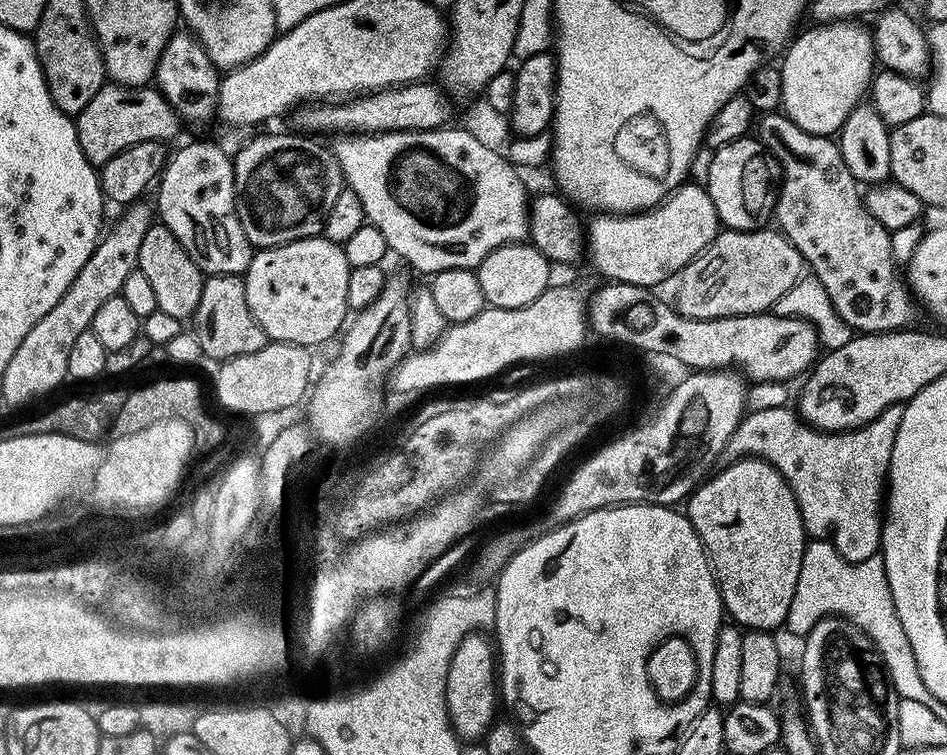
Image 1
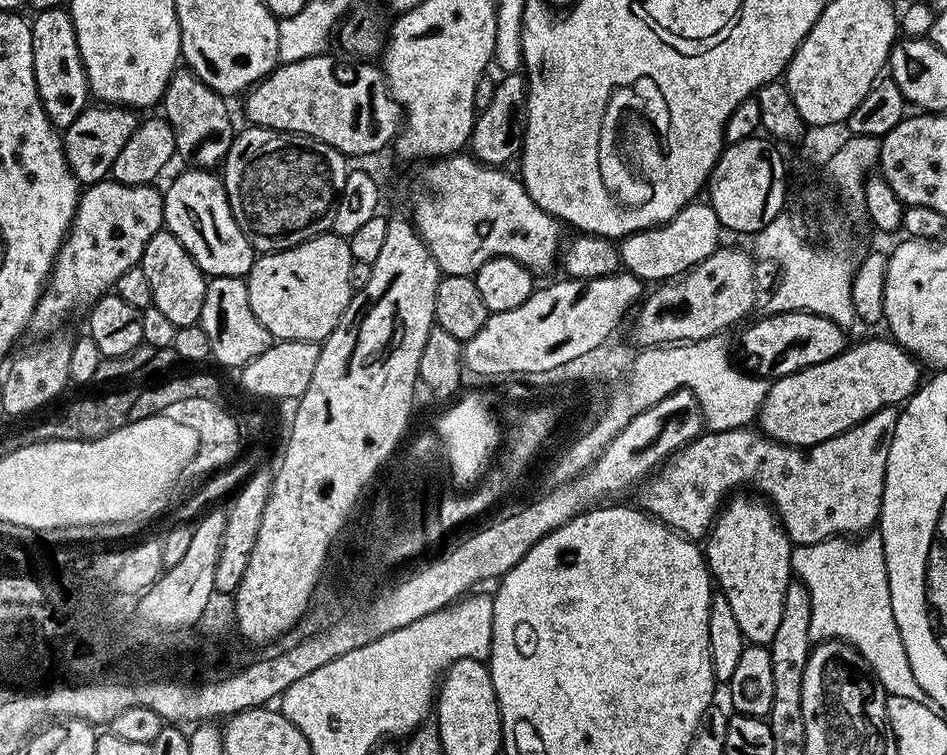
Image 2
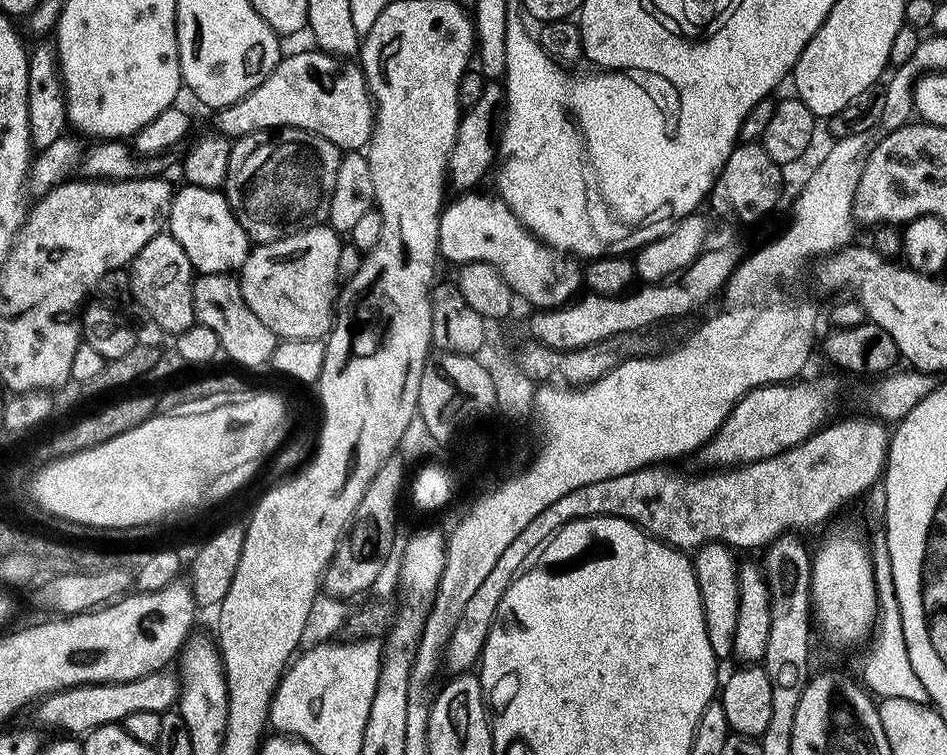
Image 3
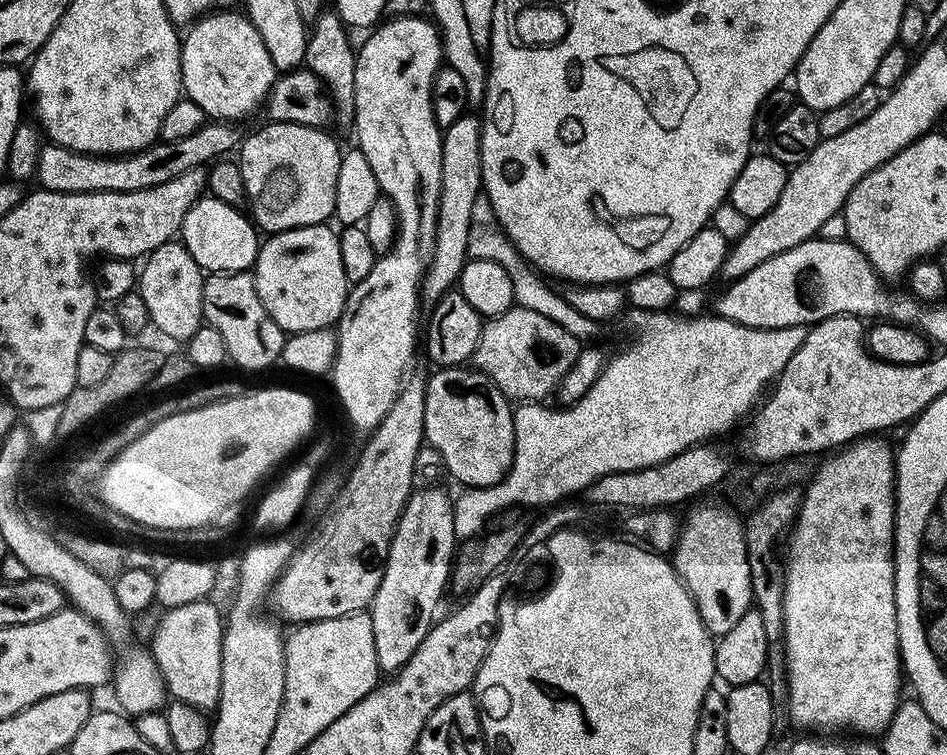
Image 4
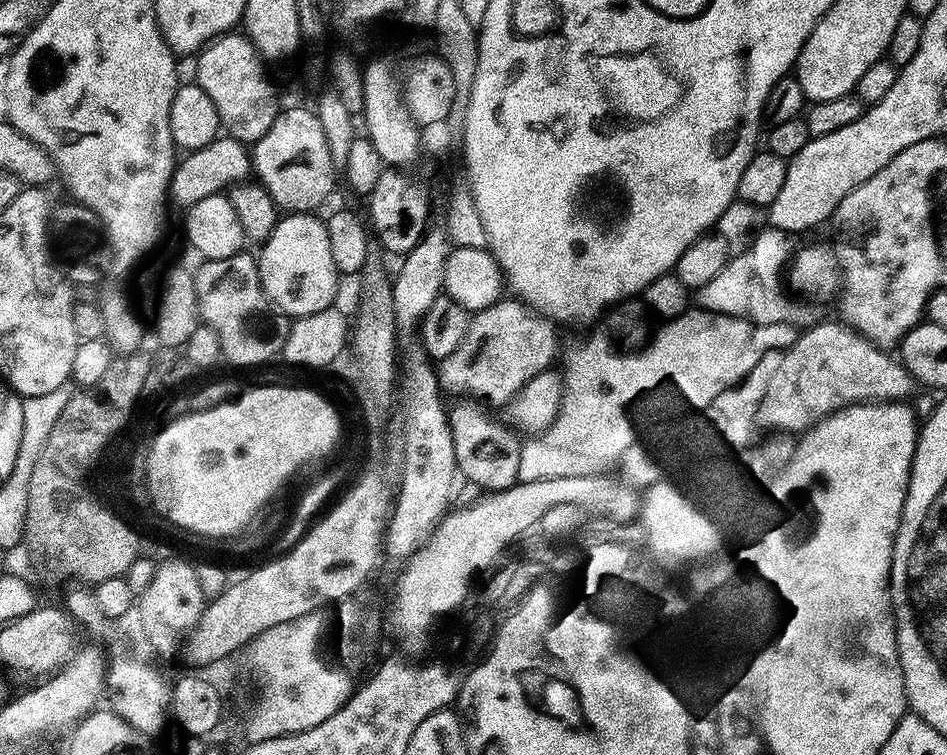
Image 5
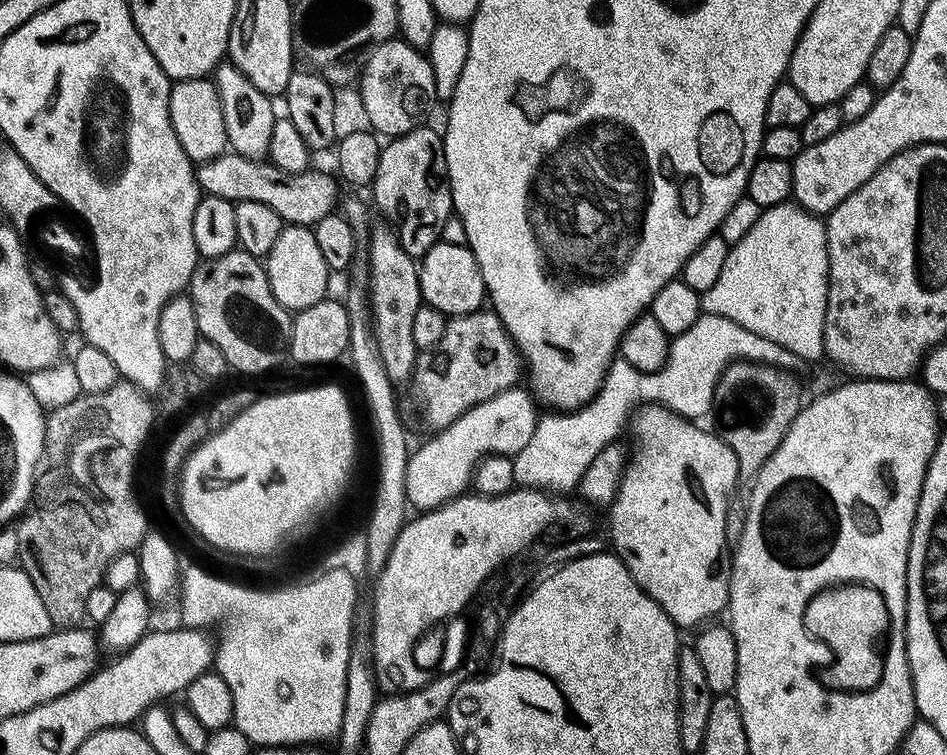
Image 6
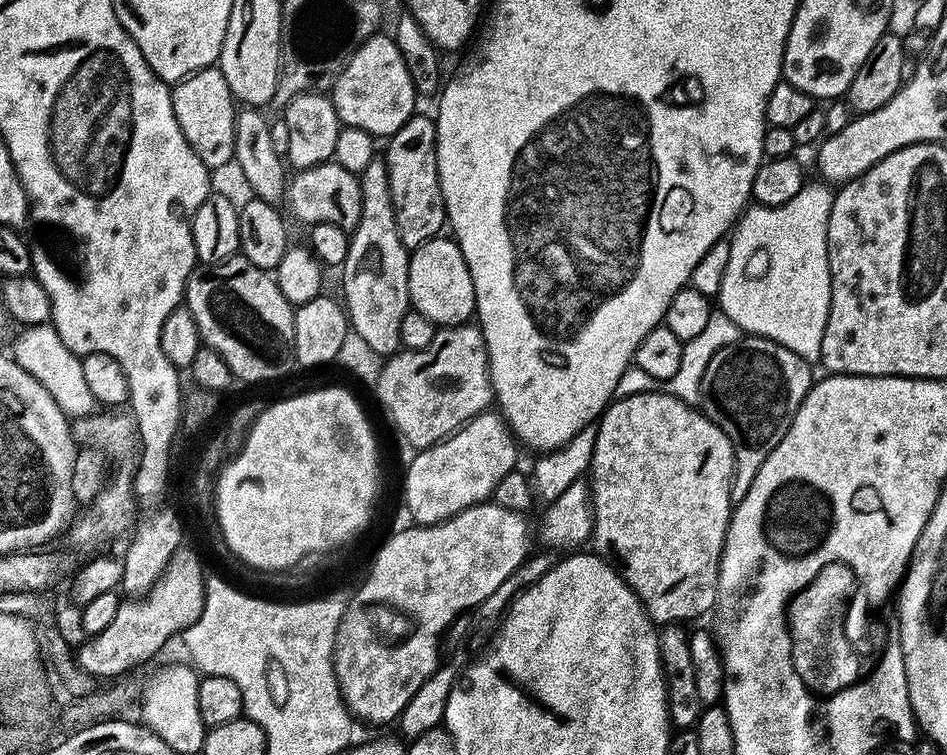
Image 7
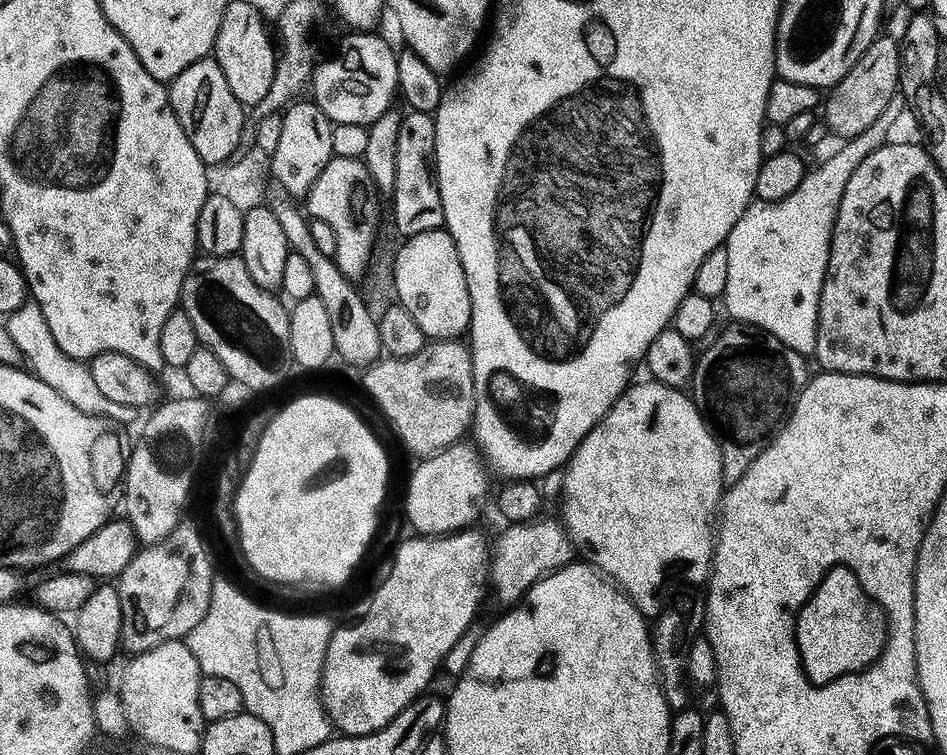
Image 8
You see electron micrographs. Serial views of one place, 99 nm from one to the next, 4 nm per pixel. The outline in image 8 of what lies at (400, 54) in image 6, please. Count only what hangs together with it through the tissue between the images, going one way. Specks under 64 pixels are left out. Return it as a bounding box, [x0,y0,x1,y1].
[310,30,398,125]

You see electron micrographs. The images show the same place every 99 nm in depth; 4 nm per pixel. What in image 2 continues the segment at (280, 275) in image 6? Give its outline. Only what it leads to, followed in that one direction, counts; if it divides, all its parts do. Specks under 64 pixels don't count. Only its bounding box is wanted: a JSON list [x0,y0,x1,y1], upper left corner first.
[246,234,354,342]

